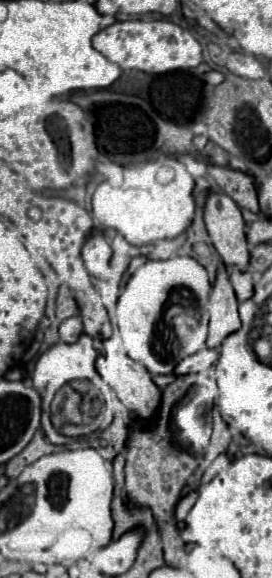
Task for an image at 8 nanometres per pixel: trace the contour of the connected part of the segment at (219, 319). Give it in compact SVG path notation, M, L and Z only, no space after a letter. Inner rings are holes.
M227 267L217 269L217 279L211 289L211 319L207 347L219 347L221 341L241 327L237 315L237 297L229 283Z

